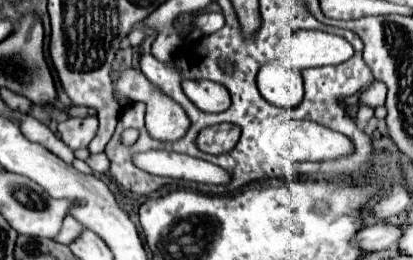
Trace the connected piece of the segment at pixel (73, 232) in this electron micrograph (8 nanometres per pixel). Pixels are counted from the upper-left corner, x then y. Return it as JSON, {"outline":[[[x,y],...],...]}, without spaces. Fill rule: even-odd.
{"outline":[[[68,216],[68,218],[64,220],[64,226],[62,226],[62,230],[60,230],[60,236],[56,236],[54,240],[60,242],[60,244],[72,244],[72,240],[76,240],[84,230],[86,230],[86,226],[78,224],[72,216]]]}

